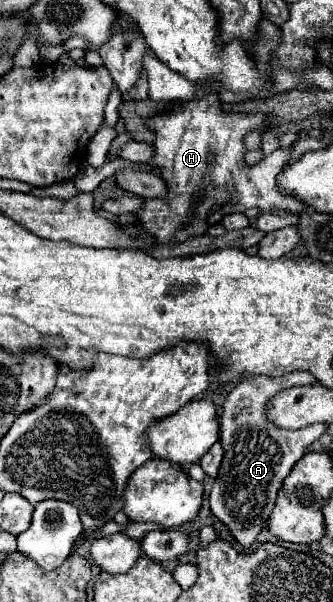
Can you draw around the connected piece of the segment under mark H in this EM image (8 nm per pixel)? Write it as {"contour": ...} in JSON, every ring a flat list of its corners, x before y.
{"contour":[[206,84,206,90,208,94,204,98,190,100,184,108,176,108,172,114,148,120,148,126,156,132,156,150,150,164,164,170,162,178,168,186,168,198,146,198,138,216,146,226,146,232,158,242,182,242,190,236,200,236,226,214,244,212,254,206,260,210,306,212,306,206,300,200,288,198,276,190,280,166,286,164,295,143,285,149,276,149,248,168,244,164,242,138,250,130,266,130,266,118,262,114,226,114,216,98,216,86]]}

